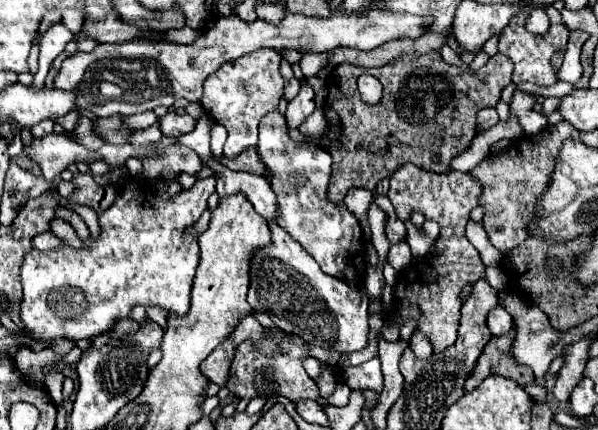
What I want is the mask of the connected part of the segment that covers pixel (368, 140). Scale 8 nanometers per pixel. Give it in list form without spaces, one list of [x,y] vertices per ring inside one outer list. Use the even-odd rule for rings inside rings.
[[[431,50],[427,54],[401,54],[395,60],[387,62],[385,66],[371,68],[371,70],[359,68],[347,62],[339,64],[331,72],[331,80],[329,80],[329,94],[327,94],[327,108],[325,108],[325,118],[329,120],[329,134],[319,138],[321,146],[327,148],[329,154],[333,156],[329,200],[335,204],[341,204],[347,190],[355,186],[375,190],[379,180],[389,178],[391,172],[395,172],[401,164],[407,164],[407,162],[439,174],[449,172],[451,158],[467,150],[475,136],[475,114],[483,106],[495,104],[493,98],[501,96],[501,90],[507,84],[511,84],[513,62],[507,56],[495,54],[489,58],[487,64],[491,64],[491,72],[487,68],[469,72],[443,62],[439,50]],[[361,74],[373,74],[383,84],[381,102],[371,106],[361,100],[361,94],[357,90],[357,78]]]

